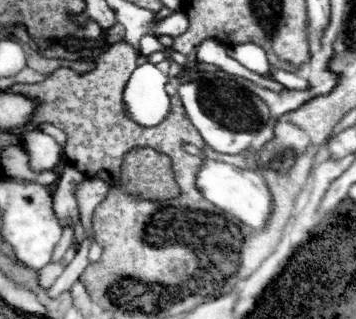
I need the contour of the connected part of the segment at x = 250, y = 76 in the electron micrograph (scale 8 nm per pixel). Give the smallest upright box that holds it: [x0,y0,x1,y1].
[197,38,283,90]

